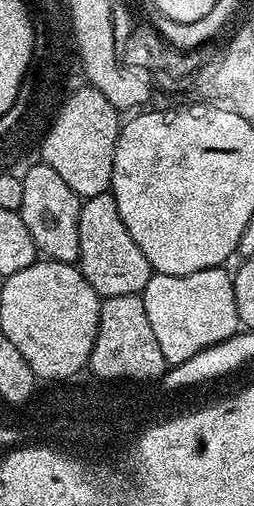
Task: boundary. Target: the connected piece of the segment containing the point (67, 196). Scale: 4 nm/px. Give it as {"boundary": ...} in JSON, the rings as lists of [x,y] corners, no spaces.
{"boundary":[[[38,169],[26,181],[22,180],[22,205],[20,216],[34,237],[37,252],[43,258],[53,259],[59,263],[75,264],[80,257],[78,245],[78,217],[80,216],[80,196],[62,181],[62,176],[54,169]]]}

